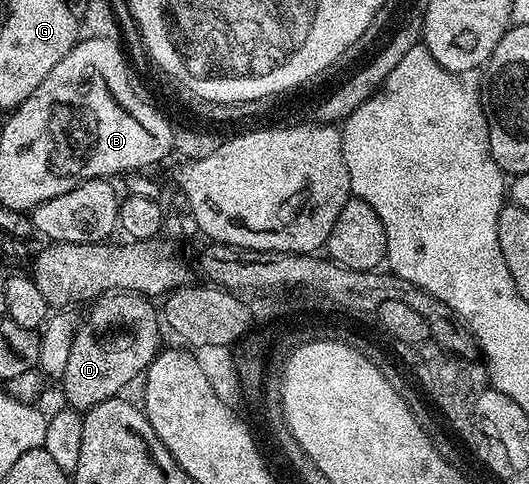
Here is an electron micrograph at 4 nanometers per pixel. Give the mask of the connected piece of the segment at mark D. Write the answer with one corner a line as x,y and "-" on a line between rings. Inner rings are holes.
106,293
88,306
89,314
80,318
75,339
71,343
71,355
67,355
67,371
59,378
59,385
65,392
64,404
68,408
87,411
107,399
124,394
133,380
140,378
159,352
162,322
154,302
138,293

